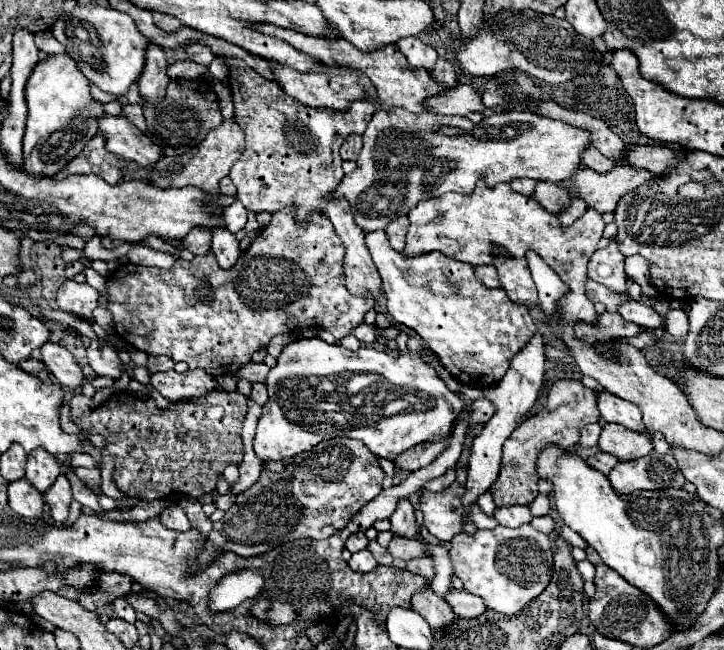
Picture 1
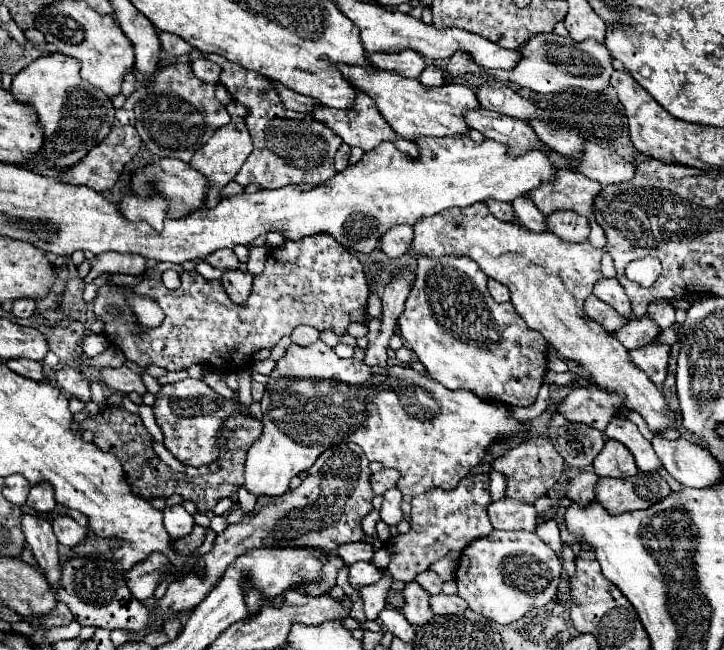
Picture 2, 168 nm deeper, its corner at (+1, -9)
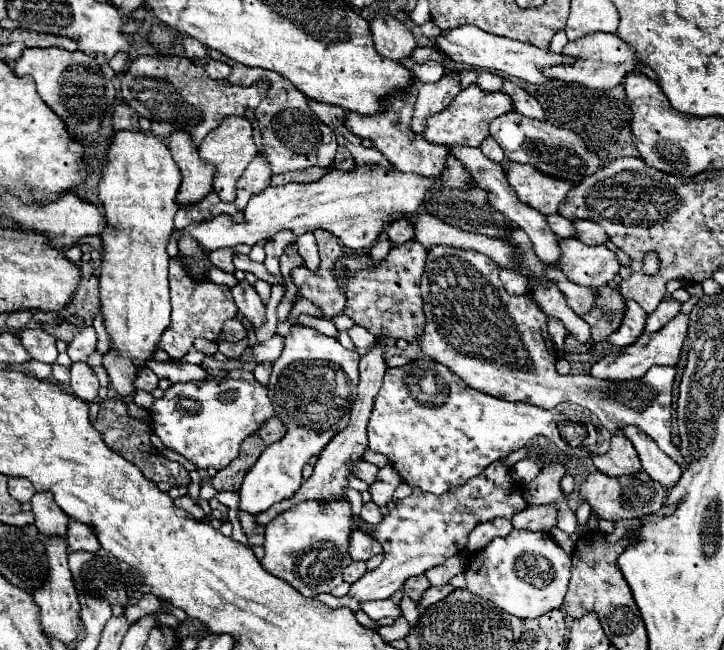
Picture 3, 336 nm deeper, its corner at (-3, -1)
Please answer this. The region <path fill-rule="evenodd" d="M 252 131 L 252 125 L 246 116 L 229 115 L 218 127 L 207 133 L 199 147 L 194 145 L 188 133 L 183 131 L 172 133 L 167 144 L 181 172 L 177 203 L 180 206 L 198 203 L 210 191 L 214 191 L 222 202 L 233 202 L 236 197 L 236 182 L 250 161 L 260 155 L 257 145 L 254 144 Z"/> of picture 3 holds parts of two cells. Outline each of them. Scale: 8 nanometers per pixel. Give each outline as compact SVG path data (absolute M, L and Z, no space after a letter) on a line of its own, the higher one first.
M229 115L224 118L218 127L207 133L200 142L198 153L202 161L212 164L215 172L213 174L213 191L220 197L222 202L233 202L236 197L236 182L248 167L248 164L260 151L254 143L253 128L246 116Z
M183 131L172 133L167 144L181 172L177 203L181 206L200 202L205 194L213 191L215 169L212 164L202 161L198 147L191 141L188 133Z

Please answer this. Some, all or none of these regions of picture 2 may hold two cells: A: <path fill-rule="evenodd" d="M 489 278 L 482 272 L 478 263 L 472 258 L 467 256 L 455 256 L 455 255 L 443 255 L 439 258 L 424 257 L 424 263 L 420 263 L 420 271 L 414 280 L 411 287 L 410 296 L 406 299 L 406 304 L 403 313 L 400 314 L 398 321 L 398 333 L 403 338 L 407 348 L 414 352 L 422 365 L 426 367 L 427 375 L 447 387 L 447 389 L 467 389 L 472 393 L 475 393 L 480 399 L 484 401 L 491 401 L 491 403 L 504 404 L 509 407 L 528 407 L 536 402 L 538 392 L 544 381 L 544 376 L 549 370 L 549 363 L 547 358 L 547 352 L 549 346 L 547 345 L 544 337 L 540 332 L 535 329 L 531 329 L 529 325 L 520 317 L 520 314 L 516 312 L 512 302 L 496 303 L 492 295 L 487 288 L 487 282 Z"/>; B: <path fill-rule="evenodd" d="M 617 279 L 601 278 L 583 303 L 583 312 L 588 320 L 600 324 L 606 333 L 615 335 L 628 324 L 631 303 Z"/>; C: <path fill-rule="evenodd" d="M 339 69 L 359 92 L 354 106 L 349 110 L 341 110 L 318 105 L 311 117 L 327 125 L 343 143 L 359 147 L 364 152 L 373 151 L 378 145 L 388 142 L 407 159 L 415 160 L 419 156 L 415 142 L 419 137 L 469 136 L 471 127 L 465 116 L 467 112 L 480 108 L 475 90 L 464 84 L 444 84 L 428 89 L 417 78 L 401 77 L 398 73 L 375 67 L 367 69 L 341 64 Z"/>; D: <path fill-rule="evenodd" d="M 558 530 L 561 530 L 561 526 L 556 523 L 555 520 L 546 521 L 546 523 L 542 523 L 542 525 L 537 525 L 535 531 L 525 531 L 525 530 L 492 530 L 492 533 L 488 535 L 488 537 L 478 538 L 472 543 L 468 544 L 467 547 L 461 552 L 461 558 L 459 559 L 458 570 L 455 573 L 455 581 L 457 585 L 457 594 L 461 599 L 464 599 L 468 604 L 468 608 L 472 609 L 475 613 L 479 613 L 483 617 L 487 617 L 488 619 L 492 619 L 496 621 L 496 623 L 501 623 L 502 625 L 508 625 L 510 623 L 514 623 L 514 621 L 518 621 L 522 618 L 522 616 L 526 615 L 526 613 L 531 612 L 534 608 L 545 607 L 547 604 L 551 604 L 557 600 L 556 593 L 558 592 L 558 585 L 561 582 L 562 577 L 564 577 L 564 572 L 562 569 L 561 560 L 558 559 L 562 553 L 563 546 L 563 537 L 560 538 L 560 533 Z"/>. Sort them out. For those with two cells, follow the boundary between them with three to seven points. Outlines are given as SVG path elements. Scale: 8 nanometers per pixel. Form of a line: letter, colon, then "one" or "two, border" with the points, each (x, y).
A: one
B: two, border (593, 294), (607, 302), (623, 318), (628, 320)
C: two, border (359, 92), (362, 90), (371, 98), (381, 116), (398, 135), (414, 142)
D: two, border (535, 531), (541, 540), (559, 555)

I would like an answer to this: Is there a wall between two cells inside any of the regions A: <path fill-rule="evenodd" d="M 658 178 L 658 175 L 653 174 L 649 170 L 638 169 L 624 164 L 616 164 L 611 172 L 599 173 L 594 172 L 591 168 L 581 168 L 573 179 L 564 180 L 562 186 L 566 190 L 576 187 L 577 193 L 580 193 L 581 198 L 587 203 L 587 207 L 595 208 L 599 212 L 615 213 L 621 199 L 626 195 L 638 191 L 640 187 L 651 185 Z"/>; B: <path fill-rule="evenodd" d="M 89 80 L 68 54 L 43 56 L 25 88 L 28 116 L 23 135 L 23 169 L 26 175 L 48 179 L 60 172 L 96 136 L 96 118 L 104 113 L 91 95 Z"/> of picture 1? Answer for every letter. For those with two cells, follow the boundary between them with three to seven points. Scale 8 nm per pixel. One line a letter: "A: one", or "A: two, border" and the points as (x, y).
A: one
B: one

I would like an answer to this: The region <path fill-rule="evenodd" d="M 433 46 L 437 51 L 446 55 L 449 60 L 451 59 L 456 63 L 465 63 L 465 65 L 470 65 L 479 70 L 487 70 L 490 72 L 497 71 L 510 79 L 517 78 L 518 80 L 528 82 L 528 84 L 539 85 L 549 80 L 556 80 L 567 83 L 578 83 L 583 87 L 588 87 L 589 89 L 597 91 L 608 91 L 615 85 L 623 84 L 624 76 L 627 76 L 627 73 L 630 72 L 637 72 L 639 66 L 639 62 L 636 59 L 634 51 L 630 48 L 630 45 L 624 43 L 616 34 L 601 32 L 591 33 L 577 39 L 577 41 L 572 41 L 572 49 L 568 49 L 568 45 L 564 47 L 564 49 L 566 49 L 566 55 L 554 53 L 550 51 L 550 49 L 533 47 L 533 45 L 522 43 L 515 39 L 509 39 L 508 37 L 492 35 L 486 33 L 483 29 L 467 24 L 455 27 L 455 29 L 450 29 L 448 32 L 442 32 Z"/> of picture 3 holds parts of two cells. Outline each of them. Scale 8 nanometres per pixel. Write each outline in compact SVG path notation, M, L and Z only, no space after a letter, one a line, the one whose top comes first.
M460 25L448 32L442 32L436 39L434 48L440 53L456 63L470 65L479 70L499 72L506 77L524 80L528 84L544 84L549 81L549 77L544 76L543 68L551 68L554 65L571 64L575 60L573 57L554 53L550 49L540 49L528 43L522 43L508 37L501 37L486 33L483 29L472 25Z
M591 33L577 41L572 41L572 49L568 49L568 45L564 49L566 49L566 55L575 60L571 64L543 68L543 74L549 77L549 80L578 83L592 90L608 91L615 85L623 84L627 73L638 71L639 62L634 51L616 34Z

